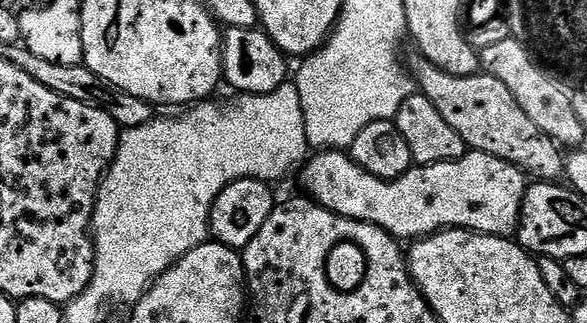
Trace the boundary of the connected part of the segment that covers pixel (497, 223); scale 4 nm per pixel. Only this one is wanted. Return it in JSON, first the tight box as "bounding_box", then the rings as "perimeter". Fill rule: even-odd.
{"bounding_box":[305,151,529,239],"perimeter":[[[319,151],[314,154],[306,162],[305,170],[307,169],[307,189],[310,200],[317,202],[318,205],[323,205],[329,211],[333,211],[342,217],[348,217],[354,221],[364,221],[370,225],[381,227],[386,233],[391,234],[396,239],[404,239],[403,237],[411,237],[410,239],[418,239],[421,237],[430,237],[433,233],[441,233],[444,229],[469,229],[472,233],[489,233],[492,237],[510,238],[512,234],[518,230],[519,216],[521,215],[521,207],[523,206],[523,197],[527,194],[529,184],[528,178],[525,176],[522,169],[519,169],[513,163],[509,163],[505,159],[497,159],[488,153],[477,153],[469,151],[460,159],[460,161],[446,161],[445,163],[433,163],[432,165],[421,165],[412,167],[405,175],[401,175],[395,181],[386,181],[377,175],[369,175],[369,171],[365,171],[357,164],[351,156],[343,151]]]}

